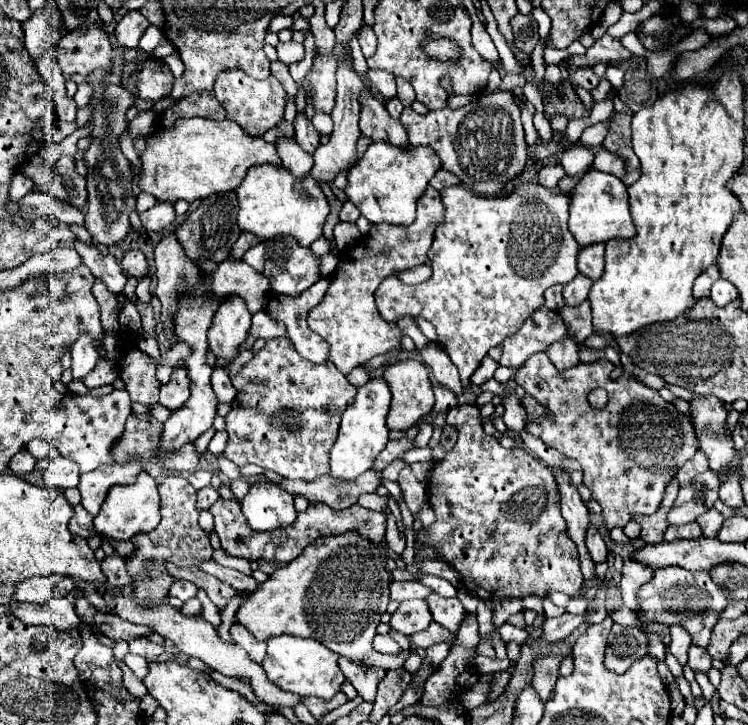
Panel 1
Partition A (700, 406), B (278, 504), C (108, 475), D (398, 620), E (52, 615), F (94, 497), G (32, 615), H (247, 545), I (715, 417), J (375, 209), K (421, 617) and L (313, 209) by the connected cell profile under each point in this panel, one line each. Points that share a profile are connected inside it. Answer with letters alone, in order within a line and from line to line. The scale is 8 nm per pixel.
A I
B
C F
D K
E G
H
J
L

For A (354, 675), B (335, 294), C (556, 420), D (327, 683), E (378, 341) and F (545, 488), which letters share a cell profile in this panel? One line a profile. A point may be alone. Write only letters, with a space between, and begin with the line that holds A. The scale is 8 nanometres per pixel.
A
B E
C
D
F

